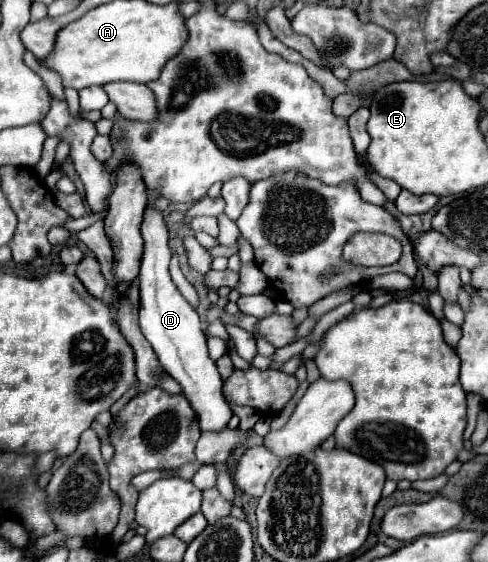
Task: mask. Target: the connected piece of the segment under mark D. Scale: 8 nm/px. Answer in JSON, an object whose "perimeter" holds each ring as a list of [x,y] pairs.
{"perimeter":[[[149,193],[149,207],[145,209],[141,235],[145,239],[145,253],[139,273],[139,289],[141,289],[141,309],[139,309],[139,323],[145,339],[151,343],[153,351],[157,353],[159,363],[163,369],[175,377],[181,387],[183,395],[195,409],[199,417],[201,431],[215,431],[227,427],[233,411],[223,399],[221,387],[221,375],[213,363],[213,359],[207,353],[207,341],[203,337],[203,329],[199,323],[197,311],[191,307],[191,303],[181,295],[177,285],[171,281],[169,275],[169,231],[163,223],[163,213],[153,209],[151,203],[157,199],[157,193]]]}

